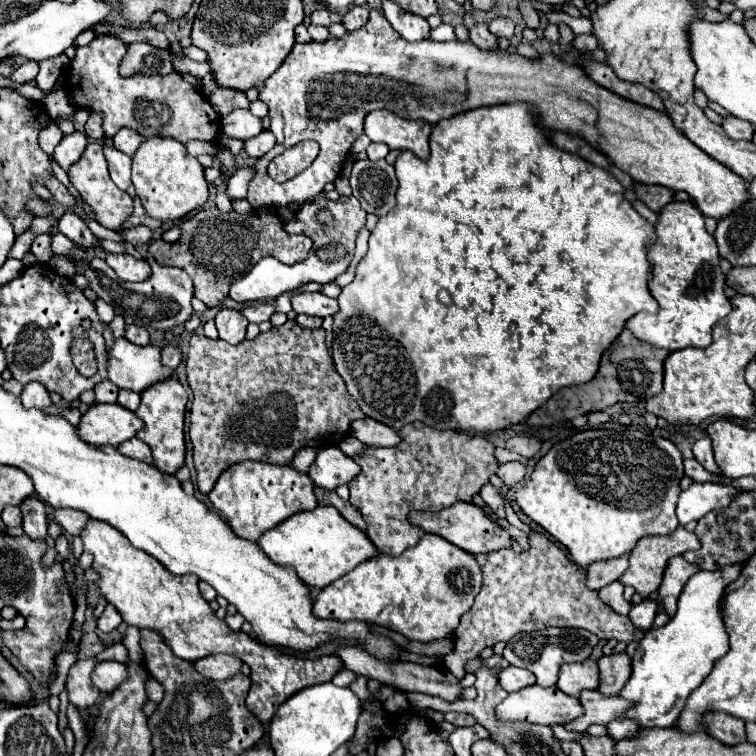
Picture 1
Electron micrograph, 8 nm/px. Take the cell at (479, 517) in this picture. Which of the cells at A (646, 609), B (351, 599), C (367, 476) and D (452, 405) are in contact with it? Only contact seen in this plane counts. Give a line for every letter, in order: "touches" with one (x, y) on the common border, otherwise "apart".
A: apart
B: touches (450, 542)
C: touches (431, 511)
D: apart

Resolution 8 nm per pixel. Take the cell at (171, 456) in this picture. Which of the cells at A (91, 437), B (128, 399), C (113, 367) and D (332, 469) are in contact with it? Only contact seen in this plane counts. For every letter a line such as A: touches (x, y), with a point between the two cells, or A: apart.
A: touches (142, 421)
B: touches (139, 402)
C: touches (156, 383)
D: apart

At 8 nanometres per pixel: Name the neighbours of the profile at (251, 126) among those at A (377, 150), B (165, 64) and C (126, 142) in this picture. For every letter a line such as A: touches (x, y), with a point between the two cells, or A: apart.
A: apart
B: apart
C: apart

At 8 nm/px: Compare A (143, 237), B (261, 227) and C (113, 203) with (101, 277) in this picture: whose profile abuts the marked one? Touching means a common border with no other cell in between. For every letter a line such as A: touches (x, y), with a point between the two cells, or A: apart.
A: apart
B: touches (182, 269)
C: apart

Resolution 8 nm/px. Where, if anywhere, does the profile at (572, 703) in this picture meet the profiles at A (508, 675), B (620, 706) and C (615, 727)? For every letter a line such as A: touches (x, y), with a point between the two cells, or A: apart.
A: touches (521, 687)
B: touches (579, 715)
C: apart

